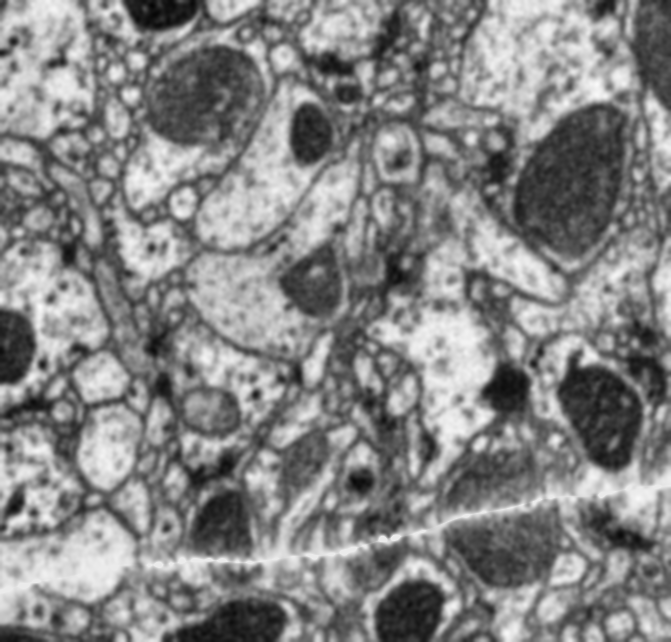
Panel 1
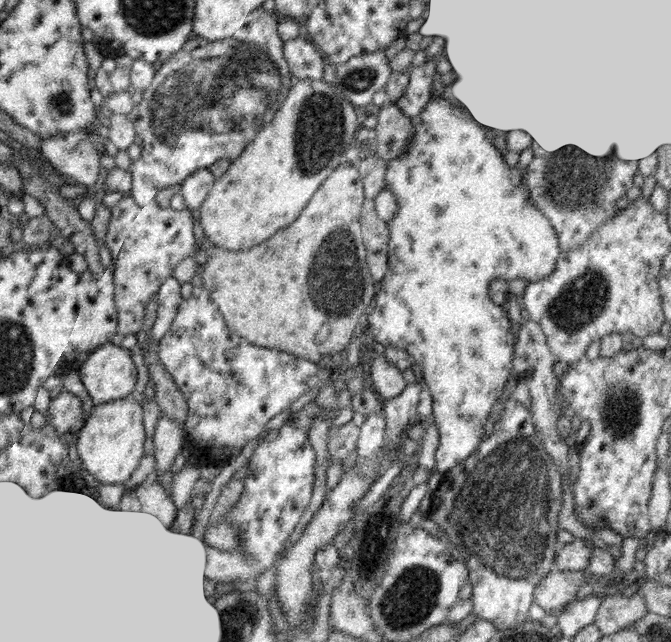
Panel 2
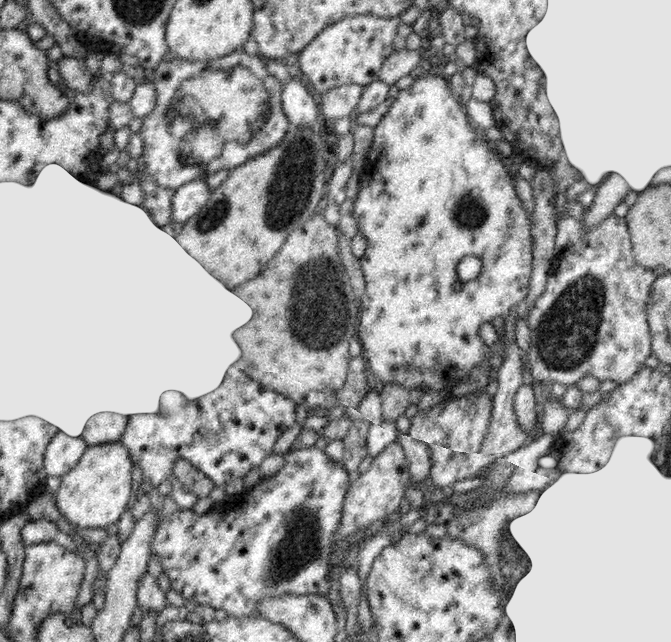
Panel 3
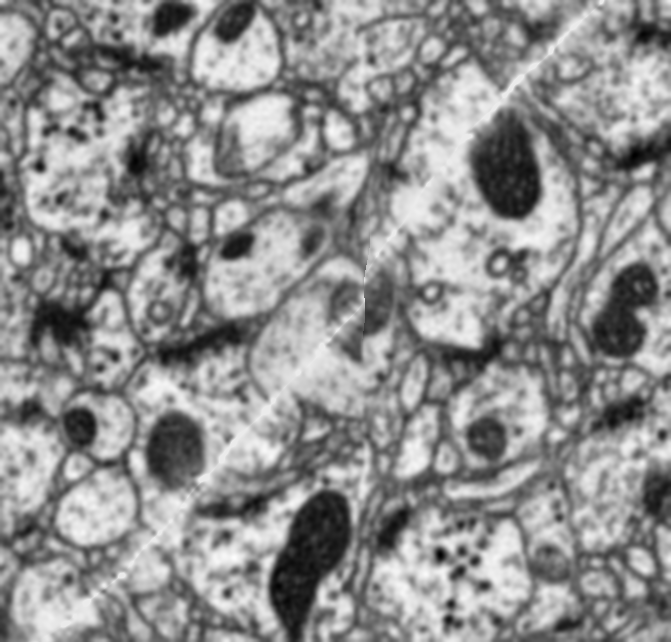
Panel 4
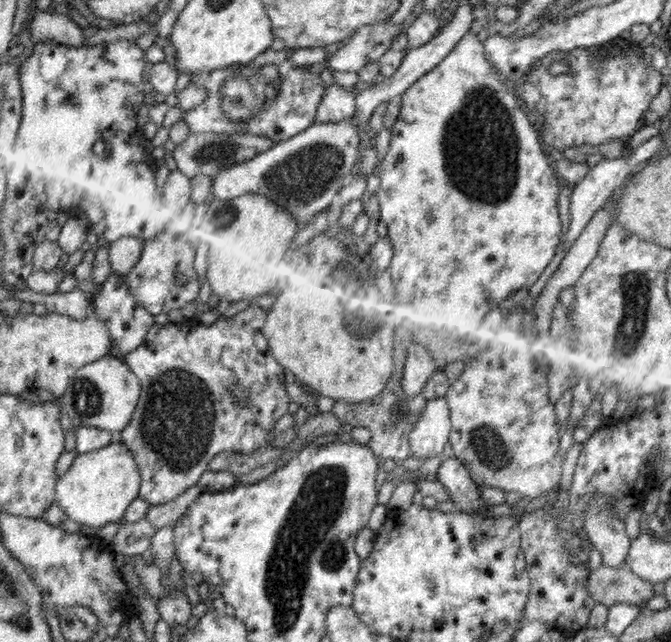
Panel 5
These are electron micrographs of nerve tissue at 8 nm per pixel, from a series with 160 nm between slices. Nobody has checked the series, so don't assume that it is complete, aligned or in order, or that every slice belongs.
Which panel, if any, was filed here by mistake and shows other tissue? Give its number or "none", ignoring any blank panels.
none

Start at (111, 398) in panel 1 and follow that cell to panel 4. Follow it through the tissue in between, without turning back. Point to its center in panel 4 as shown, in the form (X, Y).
(103, 425)

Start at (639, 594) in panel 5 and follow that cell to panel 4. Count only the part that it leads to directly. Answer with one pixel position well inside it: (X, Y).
(595, 584)

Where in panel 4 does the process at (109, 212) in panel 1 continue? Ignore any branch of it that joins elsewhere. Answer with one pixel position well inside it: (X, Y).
(163, 275)

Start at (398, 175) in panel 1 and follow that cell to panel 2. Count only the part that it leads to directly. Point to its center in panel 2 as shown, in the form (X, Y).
(394, 130)

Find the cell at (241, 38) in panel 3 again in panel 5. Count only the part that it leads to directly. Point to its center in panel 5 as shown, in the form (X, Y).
(224, 25)

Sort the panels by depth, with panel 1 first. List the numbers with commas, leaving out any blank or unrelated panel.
1, 2, 3, 4, 5

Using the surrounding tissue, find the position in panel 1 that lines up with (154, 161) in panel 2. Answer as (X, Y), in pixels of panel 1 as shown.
(150, 153)

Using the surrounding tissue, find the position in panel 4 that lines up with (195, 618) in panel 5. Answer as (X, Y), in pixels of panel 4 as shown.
(194, 639)

